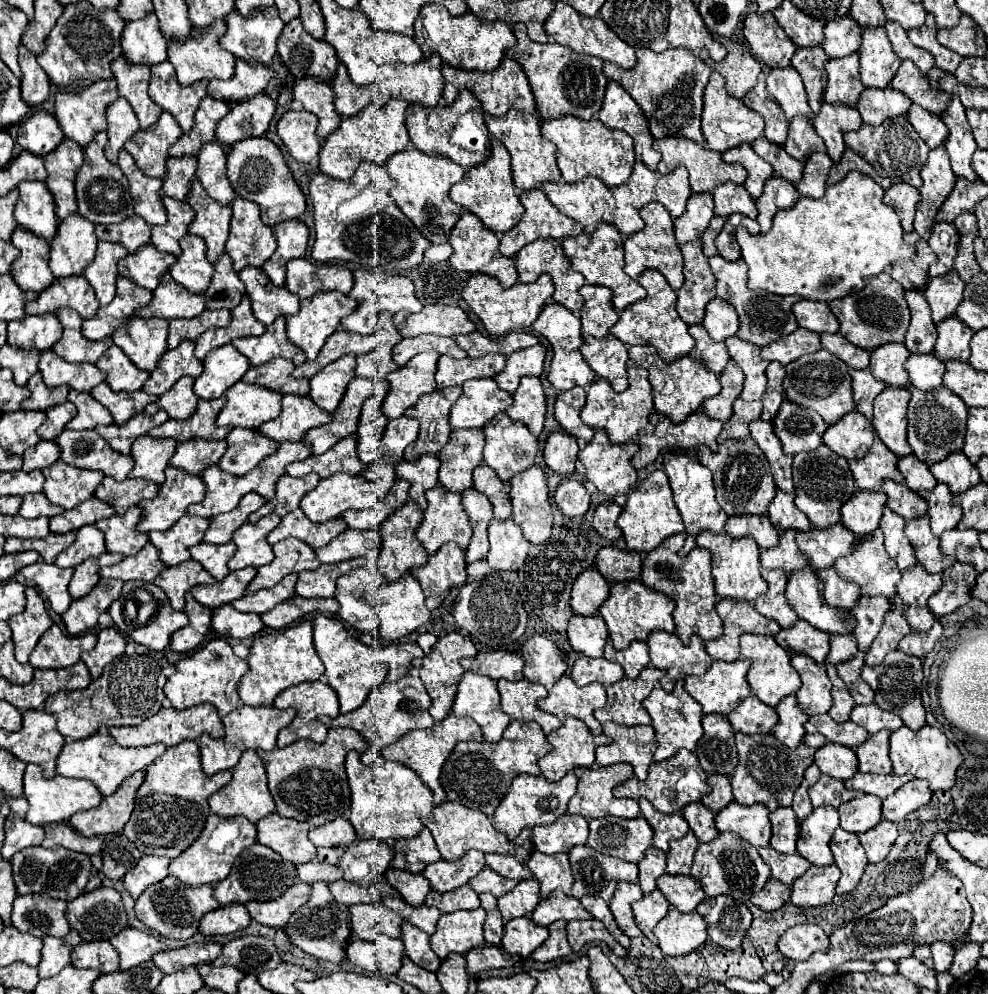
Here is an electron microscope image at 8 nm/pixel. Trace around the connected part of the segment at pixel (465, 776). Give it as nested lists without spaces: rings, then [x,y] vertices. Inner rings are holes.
[[[513,720],[507,730],[503,732],[503,738],[495,744],[491,742],[459,742],[449,758],[445,760],[441,768],[441,786],[445,790],[447,800],[461,802],[467,808],[475,808],[485,812],[489,818],[495,814],[495,808],[505,798],[511,782],[519,774],[541,774],[537,762],[539,758],[547,756],[551,752],[547,744],[547,738],[537,722],[523,722]]]

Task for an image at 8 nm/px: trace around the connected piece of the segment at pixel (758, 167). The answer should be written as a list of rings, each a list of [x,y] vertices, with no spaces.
[[[751,144],[737,146],[735,152],[737,152],[735,162],[739,162],[739,164],[747,170],[747,174],[749,174],[743,186],[751,192],[753,198],[759,198],[761,192],[763,192],[763,184],[765,184],[765,180],[773,176],[773,168],[771,168],[771,164],[765,162],[765,160],[761,160],[761,158],[753,152]]]

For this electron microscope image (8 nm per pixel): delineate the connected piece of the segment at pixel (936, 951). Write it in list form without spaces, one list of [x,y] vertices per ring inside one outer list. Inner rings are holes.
[[[935,942],[935,944],[931,944],[933,968],[935,968],[937,972],[945,972],[945,970],[951,966],[951,962],[953,962],[953,954],[955,954],[955,950],[953,950],[949,944],[945,944],[945,942]]]

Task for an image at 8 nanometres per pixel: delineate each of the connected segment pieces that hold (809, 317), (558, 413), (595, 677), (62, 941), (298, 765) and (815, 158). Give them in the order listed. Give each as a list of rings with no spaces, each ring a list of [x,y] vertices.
[[[799,300],[793,306],[793,314],[797,318],[797,324],[805,330],[823,334],[823,332],[837,332],[839,322],[833,316],[827,302],[813,302],[813,300]]]
[[[575,386],[567,392],[561,392],[555,400],[555,418],[557,422],[565,428],[567,434],[575,436],[581,442],[591,442],[593,432],[587,424],[583,424],[583,420],[579,418],[581,408],[585,406],[585,390]]]
[[[581,656],[575,660],[571,668],[571,678],[577,682],[577,686],[587,686],[591,682],[599,682],[603,686],[609,686],[613,682],[619,682],[625,678],[623,668],[617,662],[611,662],[607,658],[587,658]]]
[[[71,930],[63,938],[43,938],[43,950],[41,950],[41,962],[39,962],[39,976],[41,978],[51,978],[59,970],[71,964],[71,950],[81,944],[81,938],[75,930]]]
[[[331,728],[323,744],[311,740],[299,740],[285,748],[273,748],[271,752],[259,750],[257,754],[265,762],[269,776],[269,792],[275,800],[277,812],[281,816],[309,822],[311,826],[323,826],[339,816],[349,814],[349,784],[345,774],[345,756],[349,750],[363,752],[367,740],[351,728]]]
[[[815,152],[803,166],[803,178],[797,182],[797,190],[801,196],[821,198],[825,194],[827,174],[833,166],[833,160],[825,152]]]

